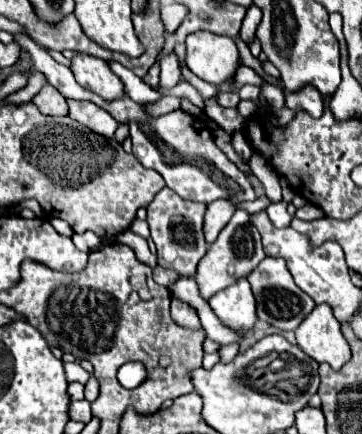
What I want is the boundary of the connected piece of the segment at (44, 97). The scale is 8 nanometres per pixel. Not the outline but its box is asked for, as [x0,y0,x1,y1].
[32,84,68,116]

